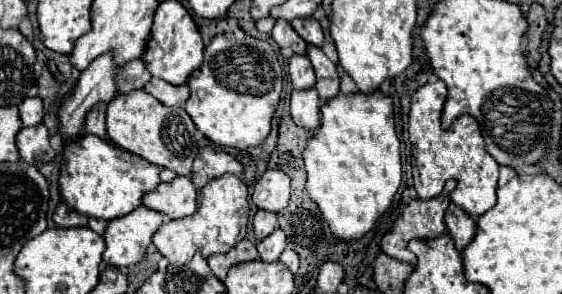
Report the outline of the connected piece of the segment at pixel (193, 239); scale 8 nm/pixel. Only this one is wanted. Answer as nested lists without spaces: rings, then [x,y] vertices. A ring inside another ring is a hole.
[[[221,175],[217,179],[211,179],[199,191],[197,205],[199,207],[193,215],[167,221],[153,235],[153,245],[159,249],[163,257],[169,259],[171,265],[185,265],[195,251],[201,251],[205,257],[215,253],[227,253],[247,233],[249,201],[247,201],[247,187],[239,177]]]

